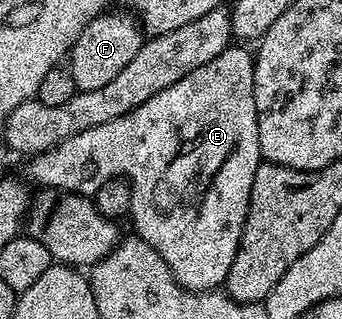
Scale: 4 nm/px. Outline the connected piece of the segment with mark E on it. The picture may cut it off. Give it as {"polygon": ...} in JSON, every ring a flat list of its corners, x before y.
{"polygon":[[236,46,225,48,223,54,211,58,211,62,199,66,199,70,191,70,191,74,187,74,185,77,179,78,179,82,167,86,167,90,159,90,159,94,147,98,147,102,143,102,143,106,135,106,135,110,131,110,119,118,111,118,111,122,103,122,103,126,83,130,83,134,75,134,71,138,59,142,59,146,55,146,51,150,41,152,38,156,28,157,26,164,29,165,25,168,26,174,30,176,28,179,34,185,37,183,38,189,57,188,60,192,74,192,87,197,92,197,93,193,99,190,99,186,103,186,103,182,123,178,131,190,128,219,133,220,133,228,137,231,134,232,136,239,147,242,147,246,151,246,151,250,155,250,155,254,159,254,159,258,163,258,163,262,167,262,167,270,171,270,171,274,175,278,175,282,179,282,179,286,198,294,212,293,225,283,227,274,231,270,231,262,235,262,235,254,239,250,239,242,247,218,247,206,251,202,251,182,255,182,255,170,263,163,259,146,259,122,257,121,255,94,253,93,255,56,250,49,249,52,245,49,248,47,237,47,241,48,236,48]]}

